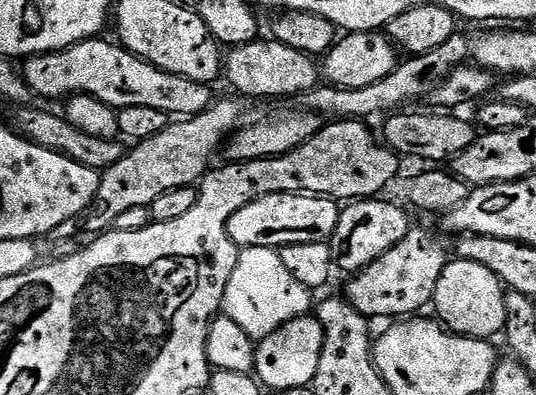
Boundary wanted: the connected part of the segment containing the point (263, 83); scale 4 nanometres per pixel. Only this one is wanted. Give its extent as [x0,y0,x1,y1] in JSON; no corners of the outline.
[224,40,320,98]

